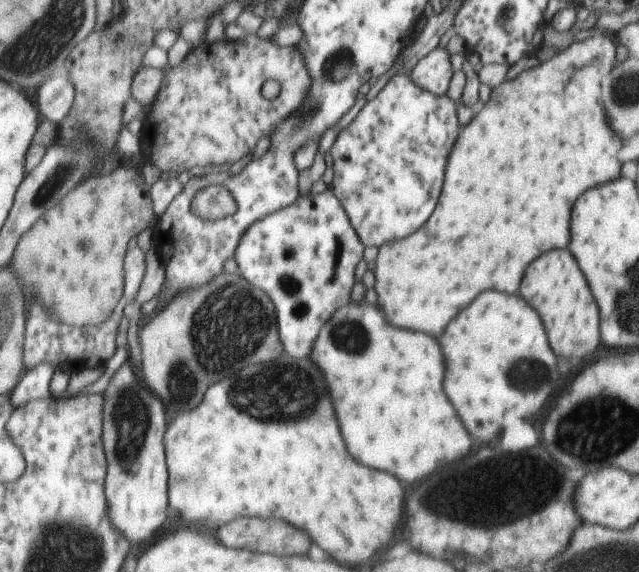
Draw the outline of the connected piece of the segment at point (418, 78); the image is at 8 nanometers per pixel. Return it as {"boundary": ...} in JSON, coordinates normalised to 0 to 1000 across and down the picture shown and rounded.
{"boundary":[[[684,82],[659,103],[642,129],[646,143],[684,168],[700,164],[706,140],[706,112],[701,86]]]}

